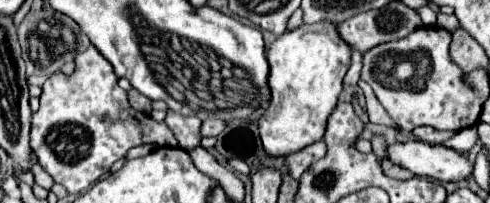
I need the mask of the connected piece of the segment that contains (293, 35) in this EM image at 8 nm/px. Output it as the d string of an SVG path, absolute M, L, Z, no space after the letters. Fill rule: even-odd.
M334 22L302 24L284 32L268 50L272 100L258 120L260 140L270 156L288 156L322 140L326 120L342 92L342 80L350 68L352 48L342 40Z

